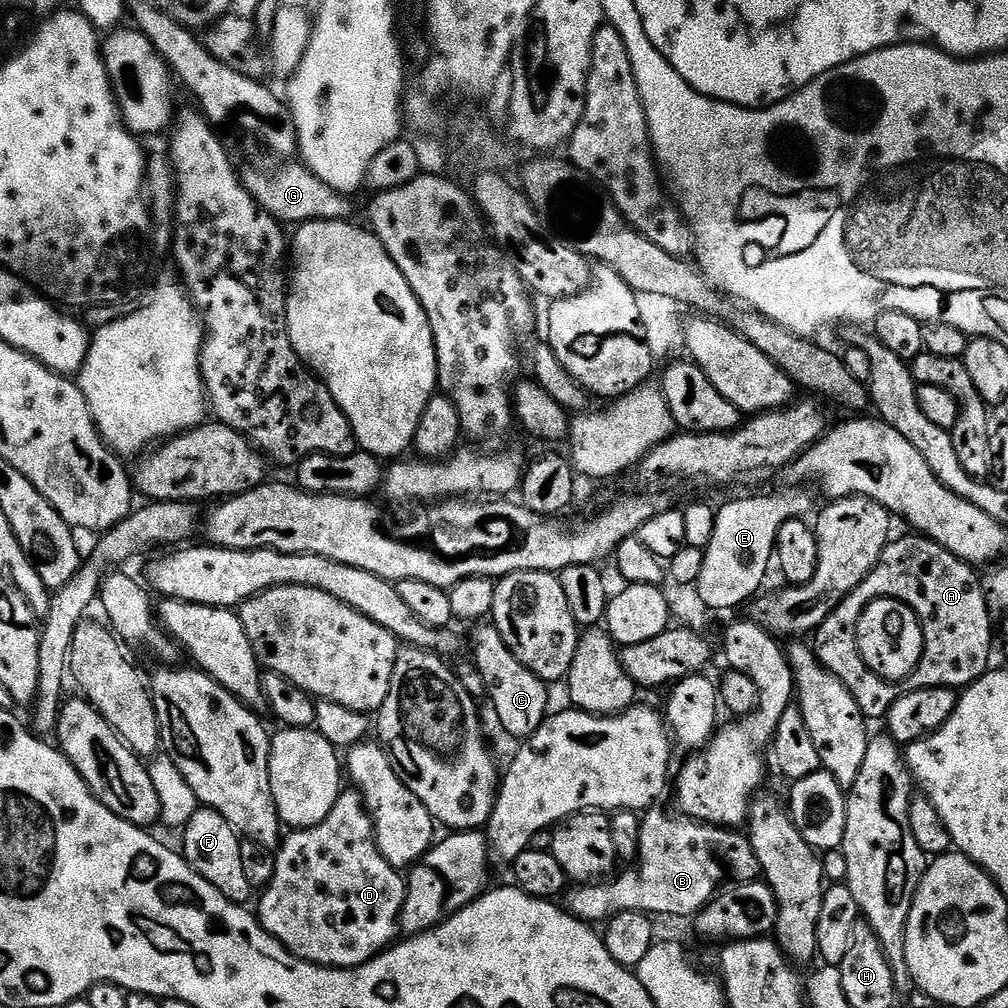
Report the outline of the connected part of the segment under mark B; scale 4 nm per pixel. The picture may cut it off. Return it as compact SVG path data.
M645 811L640 822L636 872L628 872L617 880L588 882L577 887L580 889L573 894L570 905L573 916L585 922L604 922L620 912L692 918L716 895L724 872L729 872L736 882L755 881L761 875L752 841L743 831L697 822L683 814L671 816L656 811Z

